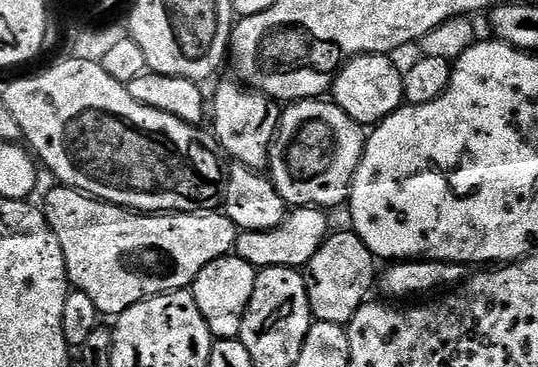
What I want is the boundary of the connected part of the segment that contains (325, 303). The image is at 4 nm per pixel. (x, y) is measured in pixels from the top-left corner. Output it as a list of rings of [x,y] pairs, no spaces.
[[[354,231],[332,232],[321,243],[317,255],[309,259],[305,267],[307,294],[312,318],[325,323],[337,323],[346,327],[360,307],[372,296],[371,288],[376,288],[375,254],[365,247],[365,243]]]

